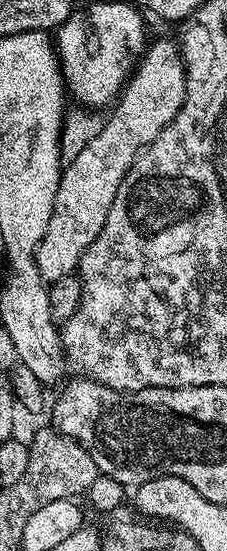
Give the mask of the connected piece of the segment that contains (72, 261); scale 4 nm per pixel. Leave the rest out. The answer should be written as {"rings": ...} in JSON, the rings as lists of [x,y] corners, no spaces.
{"rings":[[[173,39],[153,44],[154,41],[145,49],[128,83],[109,109],[110,117],[104,120],[84,150],[69,157],[62,169],[52,218],[48,218],[48,230],[44,230],[44,238],[40,238],[34,255],[42,279],[47,282],[75,275],[80,258],[96,234],[100,234],[104,218],[108,218],[108,210],[112,210],[116,190],[120,190],[120,182],[124,182],[134,159],[173,122],[182,108],[186,93],[182,54]]]}

